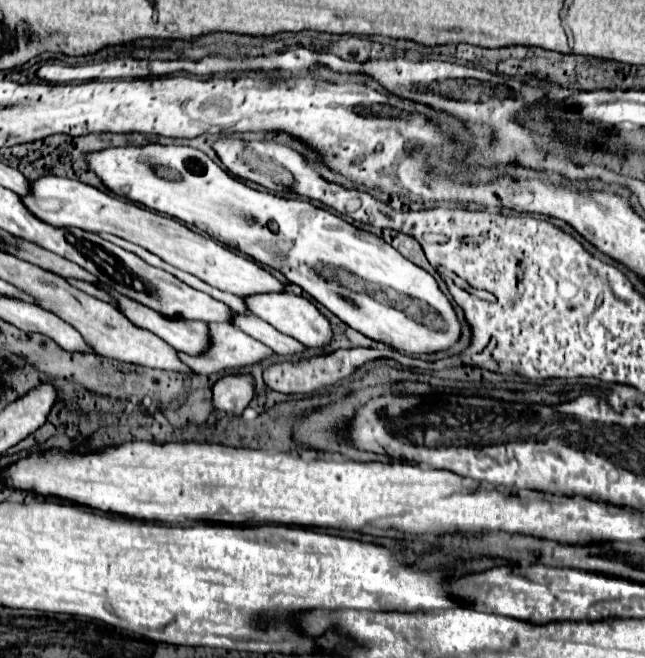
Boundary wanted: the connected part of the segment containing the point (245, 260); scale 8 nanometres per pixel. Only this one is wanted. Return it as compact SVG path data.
M40 176L38 180L30 182L30 192L22 196L22 204L38 220L44 220L54 228L80 228L94 234L108 232L120 236L132 244L146 248L148 252L156 254L164 262L194 274L206 284L236 294L240 298L254 294L270 294L270 292L278 294L286 290L276 276L272 276L268 270L264 270L258 262L250 260L248 256L226 248L224 244L212 240L210 236L190 230L186 224L178 222L176 218L136 206L134 202L106 194L78 180L60 178L60 176Z

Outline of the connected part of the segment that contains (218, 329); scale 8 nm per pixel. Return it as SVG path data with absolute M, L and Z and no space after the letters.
M210 324L210 328L212 340L216 340L212 356L184 356L184 360L188 360L198 374L210 376L232 368L248 368L274 356L266 344L254 340L232 324Z

